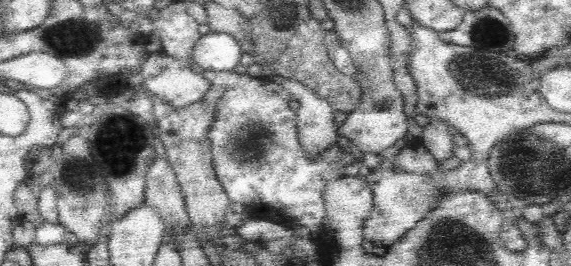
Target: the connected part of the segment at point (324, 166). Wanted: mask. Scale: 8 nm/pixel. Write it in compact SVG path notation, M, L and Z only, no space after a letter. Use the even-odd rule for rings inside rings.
M203 72L203 76L211 82L211 86L225 88L221 100L217 102L215 110L215 126L211 126L209 142L213 152L213 168L217 174L223 192L231 202L245 204L249 208L249 218L267 218L271 222L279 222L281 226L289 228L291 224L305 226L311 234L323 230L325 222L325 188L331 182L343 178L343 160L347 158L345 150L337 144L327 148L323 154L311 158L301 142L299 142L299 128L295 120L295 102L293 96L271 78L253 78L249 74L239 72Z

